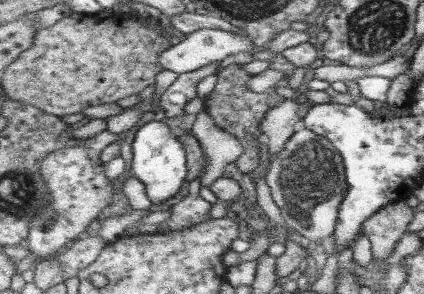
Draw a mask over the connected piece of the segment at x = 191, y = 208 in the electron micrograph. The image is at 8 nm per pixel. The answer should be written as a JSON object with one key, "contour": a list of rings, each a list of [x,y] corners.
{"contour":[[[200,177],[190,182],[187,197],[172,206],[171,215],[163,222],[162,228],[156,232],[168,233],[174,230],[184,230],[211,220],[212,203],[201,195],[201,188]]]}

